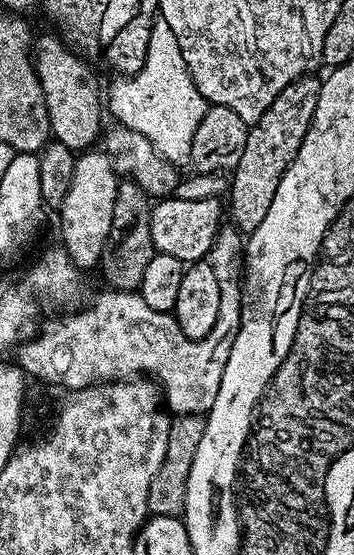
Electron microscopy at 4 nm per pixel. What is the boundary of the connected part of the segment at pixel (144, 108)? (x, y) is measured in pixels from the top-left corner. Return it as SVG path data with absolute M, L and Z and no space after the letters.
M159 17L149 30L145 65L141 65L136 75L116 78L108 91L106 88L105 107L116 124L141 133L165 161L187 165L191 162L193 133L197 133L197 125L201 125L201 117L205 117L209 104L197 93L193 77L189 77L173 29Z

